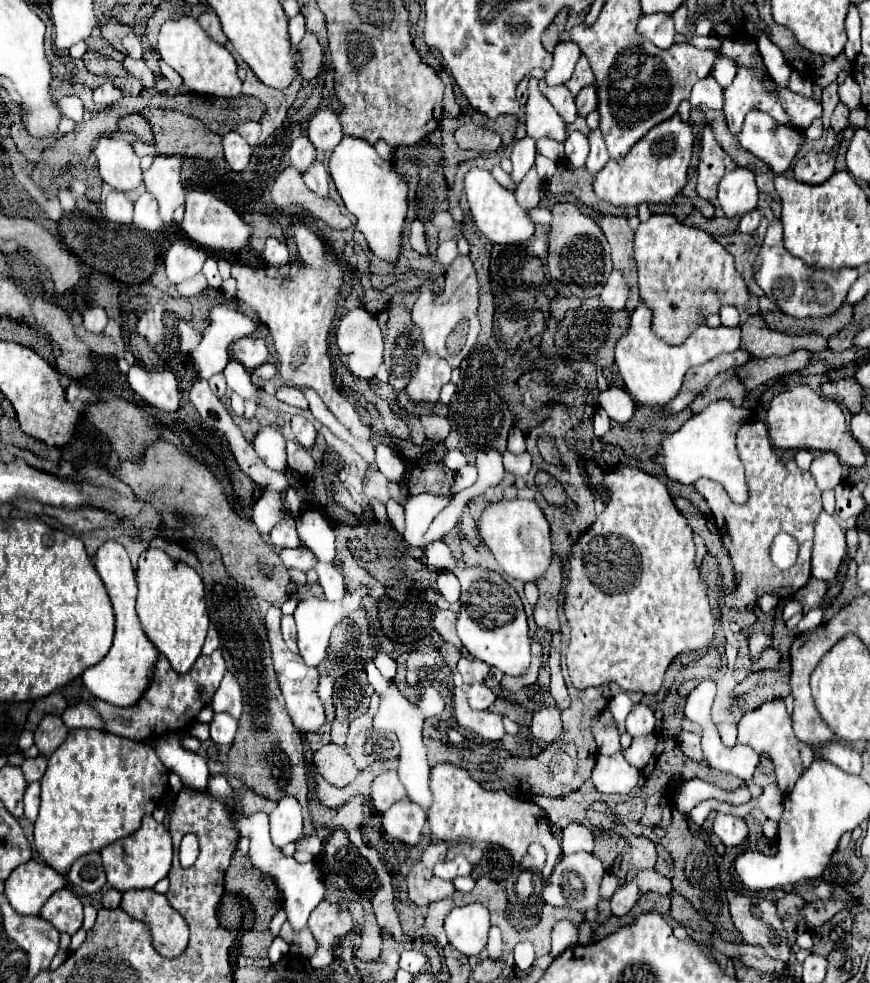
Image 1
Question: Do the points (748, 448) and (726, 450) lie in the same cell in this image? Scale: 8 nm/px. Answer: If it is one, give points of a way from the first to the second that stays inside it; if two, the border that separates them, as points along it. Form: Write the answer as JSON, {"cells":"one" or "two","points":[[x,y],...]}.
{"cells":"two","points":[[748,488],[745,469],[738,453],[736,441],[738,431],[753,418]]}

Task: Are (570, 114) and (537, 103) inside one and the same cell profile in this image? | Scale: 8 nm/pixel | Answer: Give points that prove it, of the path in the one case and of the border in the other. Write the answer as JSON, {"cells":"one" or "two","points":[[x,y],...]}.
{"cells":"two","points":[[542,87],[543,94],[567,124]]}

